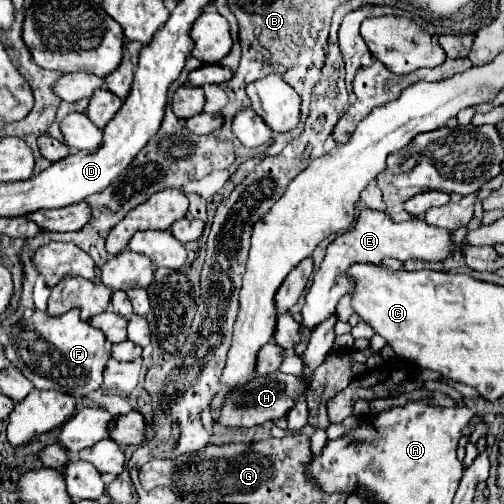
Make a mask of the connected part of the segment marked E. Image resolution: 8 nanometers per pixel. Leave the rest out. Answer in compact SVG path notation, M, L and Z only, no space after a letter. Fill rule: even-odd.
M363 210L355 226L349 228L345 234L337 236L329 244L325 260L321 262L321 268L315 272L313 286L309 294L305 296L305 306L301 312L303 326L315 328L323 320L327 320L335 312L337 302L353 290L355 280L351 280L351 276L347 274L349 266L353 264L381 266L383 258L395 258L399 262L405 262L405 260L445 262L453 252L459 252L459 246L453 242L453 234L449 234L445 228L431 226L423 218L411 218L407 222L393 222L385 212Z

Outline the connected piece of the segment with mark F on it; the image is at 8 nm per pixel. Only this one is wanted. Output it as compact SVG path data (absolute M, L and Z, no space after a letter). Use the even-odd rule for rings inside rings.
M75 310L63 316L47 316L33 312L33 316L13 326L9 346L5 348L11 364L21 370L39 390L57 390L71 396L87 396L103 386L103 372L111 358L111 346L103 332L89 322L81 322Z

